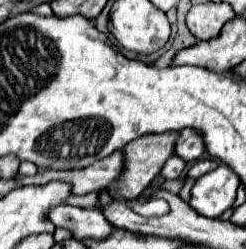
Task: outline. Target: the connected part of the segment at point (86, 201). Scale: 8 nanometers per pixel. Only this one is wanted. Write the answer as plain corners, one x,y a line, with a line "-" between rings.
91,192
91,194
85,194
85,196
73,196
71,200
67,200
67,204
93,208
93,206
97,206
97,204
99,204
99,192

